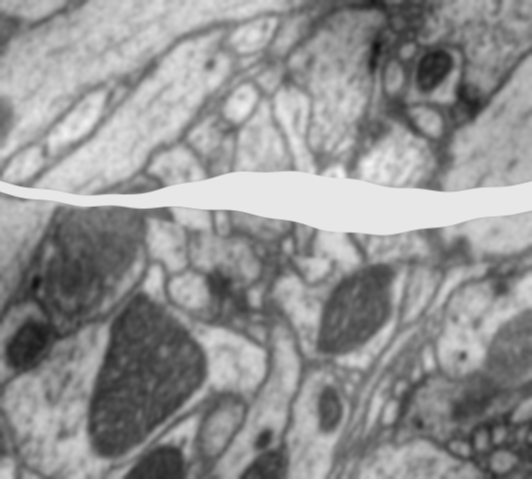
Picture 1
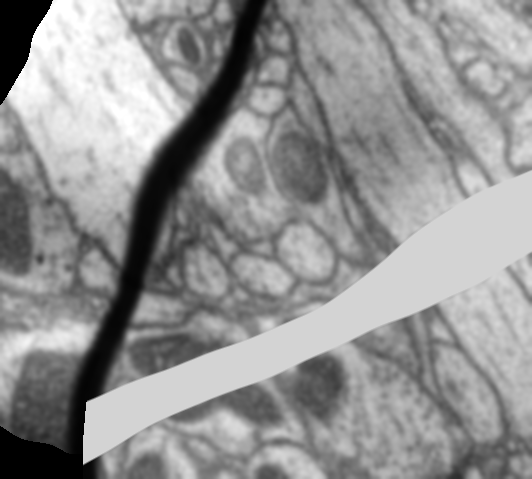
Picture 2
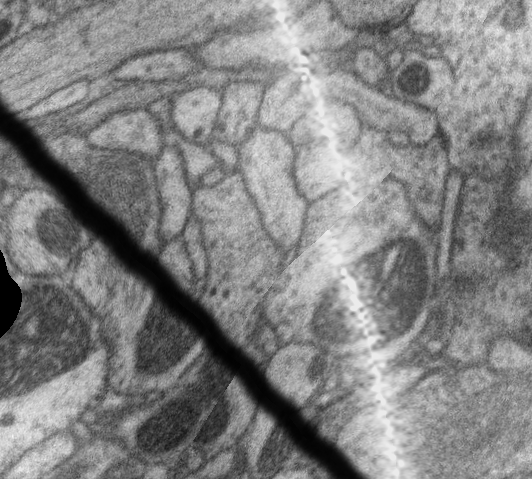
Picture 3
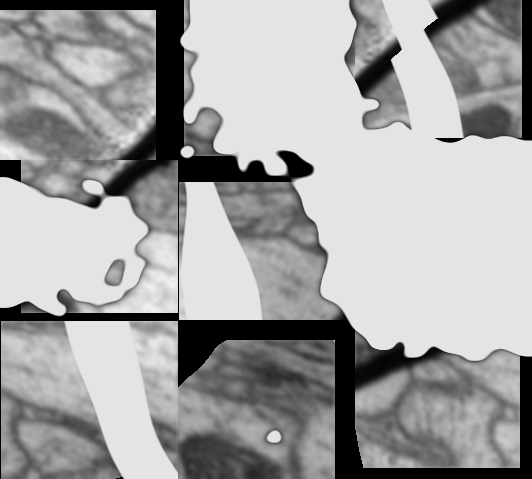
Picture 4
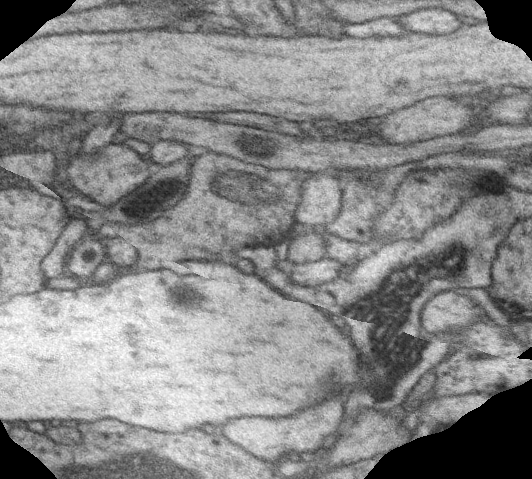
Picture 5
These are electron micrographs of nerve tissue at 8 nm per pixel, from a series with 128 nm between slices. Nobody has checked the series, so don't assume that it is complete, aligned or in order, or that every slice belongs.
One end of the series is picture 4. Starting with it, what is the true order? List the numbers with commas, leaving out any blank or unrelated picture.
4, 5, 2, 1, 3

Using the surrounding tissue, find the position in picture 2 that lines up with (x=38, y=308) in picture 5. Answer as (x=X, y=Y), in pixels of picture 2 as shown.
(x=109, y=28)

